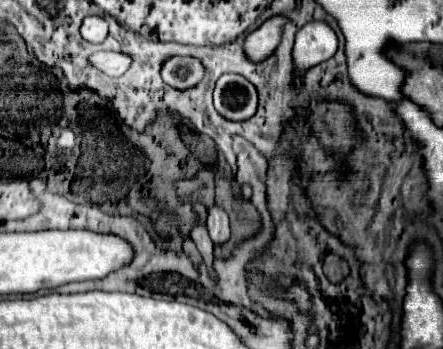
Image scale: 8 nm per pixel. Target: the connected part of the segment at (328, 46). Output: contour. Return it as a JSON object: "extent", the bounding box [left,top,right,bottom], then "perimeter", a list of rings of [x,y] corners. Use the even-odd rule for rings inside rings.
{"extent":[292,22,338,86],"perimeter":[[[310,22],[310,24],[302,26],[296,32],[296,44],[292,50],[294,72],[296,72],[294,76],[298,76],[298,78],[294,78],[296,80],[294,86],[302,84],[302,76],[310,68],[332,58],[336,54],[336,48],[338,48],[338,38],[328,24]]]}

